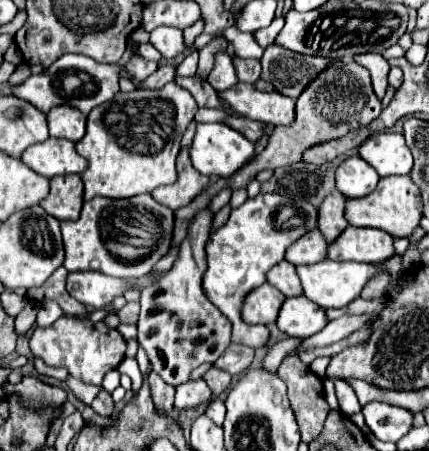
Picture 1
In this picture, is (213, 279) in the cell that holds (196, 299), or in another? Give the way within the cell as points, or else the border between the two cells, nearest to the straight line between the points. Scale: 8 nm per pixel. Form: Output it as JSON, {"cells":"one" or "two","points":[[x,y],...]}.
{"cells":"two","points":[[211,232],[205,246],[207,268],[205,268],[205,273],[202,277],[202,287],[206,297],[231,323],[231,343]]}

